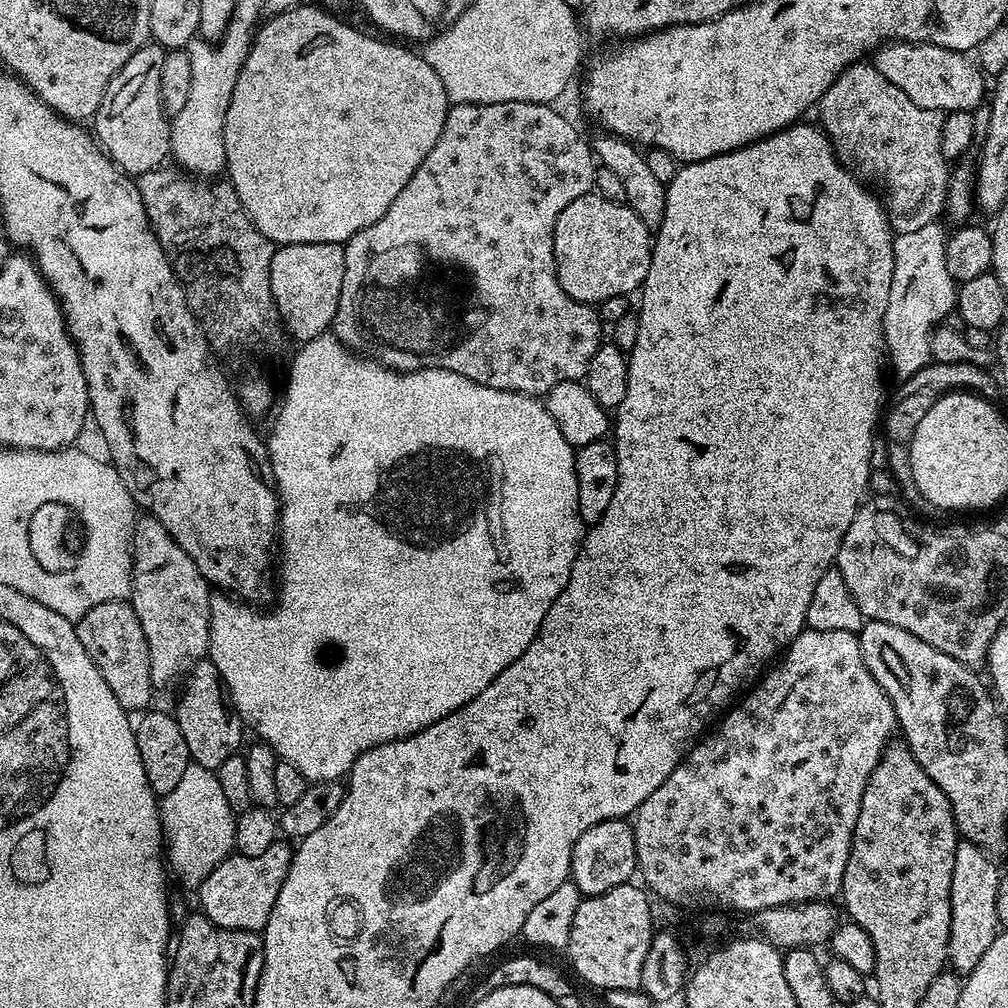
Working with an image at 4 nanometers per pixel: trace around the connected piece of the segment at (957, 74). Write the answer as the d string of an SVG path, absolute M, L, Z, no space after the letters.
M889 42L881 44L874 53L874 63L878 74L886 82L894 82L914 102L926 110L950 112L972 112L986 100L985 73L965 53L946 50L933 44L906 44Z

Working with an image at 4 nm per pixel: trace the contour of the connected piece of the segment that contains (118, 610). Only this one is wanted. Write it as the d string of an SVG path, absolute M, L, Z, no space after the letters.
M109 598L106 602L90 608L85 616L75 621L75 626L78 642L82 642L86 654L90 654L90 658L94 662L94 666L98 666L102 678L106 678L106 686L110 686L114 698L118 698L118 706L122 706L124 711L129 714L143 713L151 705L148 703L152 700L154 681L150 666L150 650L146 646L146 634L142 634L142 622L138 622L138 614L134 614L131 603L127 599Z

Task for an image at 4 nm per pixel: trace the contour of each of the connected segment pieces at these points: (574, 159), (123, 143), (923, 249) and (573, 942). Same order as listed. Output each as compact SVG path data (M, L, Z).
M534 102L452 104L449 107L448 117L442 126L442 134L438 134L438 142L434 142L434 150L430 150L430 154L426 154L422 166L418 166L418 170L414 170L410 182L406 182L406 186L402 186L402 194L398 194L398 198L394 198L390 210L386 210L386 214L382 214L382 218L378 218L378 222L374 222L370 226L358 230L358 234L354 234L343 245L345 250L345 274L342 279L342 290L338 297L337 314L333 318L330 327L337 340L342 341L347 348L353 350L360 350L360 347L364 344L364 340L373 340L376 344L392 343L400 352L417 352L420 356L429 356L432 359L429 361L435 367L454 370L458 374L462 374L482 386L490 386L494 390L502 390L503 392L523 392L525 396L535 396L537 398L543 397L551 388L558 386L558 382L566 382L567 380L583 381L587 377L590 358L600 348L602 343L602 337L600 337L602 321L599 311L593 305L578 302L574 298L570 298L570 294L566 294L566 290L562 290L562 286L558 282L556 263L554 262L554 226L558 222L558 214L562 214L562 210L566 210L566 206L570 206L570 202L574 202L574 198L582 198L587 192L593 191L596 182L598 160L594 155L593 145L591 143L587 144L580 137L579 130L562 113L555 112L554 109L555 107L552 104L535 104Z
M155 42L143 44L114 74L94 117L94 136L100 147L117 168L133 178L157 171L172 151L172 126L160 101L164 53Z
M936 222L922 224L904 230L908 232L897 233L892 242L894 270L891 274L890 292L883 314L883 336L891 373L893 370L898 378L897 381L900 382L908 380L931 361L930 336L935 326L943 321L941 319L948 313L952 314L956 306L958 286L946 267L946 232L943 232Z
M629 882L614 886L614 890L606 890L600 896L585 896L578 910L574 910L566 955L572 959L573 970L586 983L601 990L640 988L642 966L652 945L654 927L649 893L643 887L635 888L634 885Z

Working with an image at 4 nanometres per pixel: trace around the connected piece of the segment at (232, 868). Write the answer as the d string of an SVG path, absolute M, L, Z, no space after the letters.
M277 838L263 854L228 856L214 870L210 870L210 878L202 882L198 889L200 896L199 911L210 922L230 930L246 930L260 932L270 918L270 910L278 898L278 890L282 890L282 882L286 882L286 874L290 870L292 853L291 843Z

